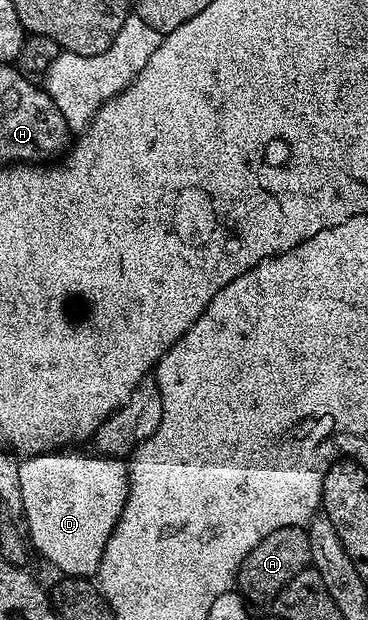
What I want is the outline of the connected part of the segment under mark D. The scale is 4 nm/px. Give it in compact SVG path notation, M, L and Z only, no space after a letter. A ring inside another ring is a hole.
M53 449L43 451L41 455L29 455L20 463L22 523L31 550L35 554L37 551L46 562L53 563L64 577L92 577L99 572L106 541L122 517L128 496L127 462L123 458L91 454L83 455L80 449Z

